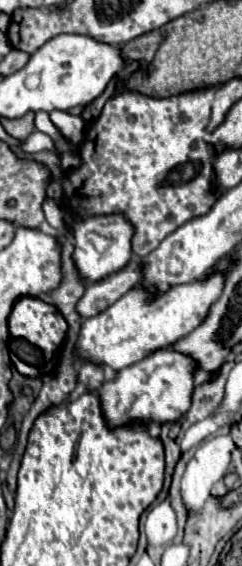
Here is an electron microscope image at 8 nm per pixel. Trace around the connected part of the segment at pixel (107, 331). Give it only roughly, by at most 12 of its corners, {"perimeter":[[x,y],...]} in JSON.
{"perimeter":[[225,270],[131,288],[83,320],[77,356],[119,370],[191,334]]}

